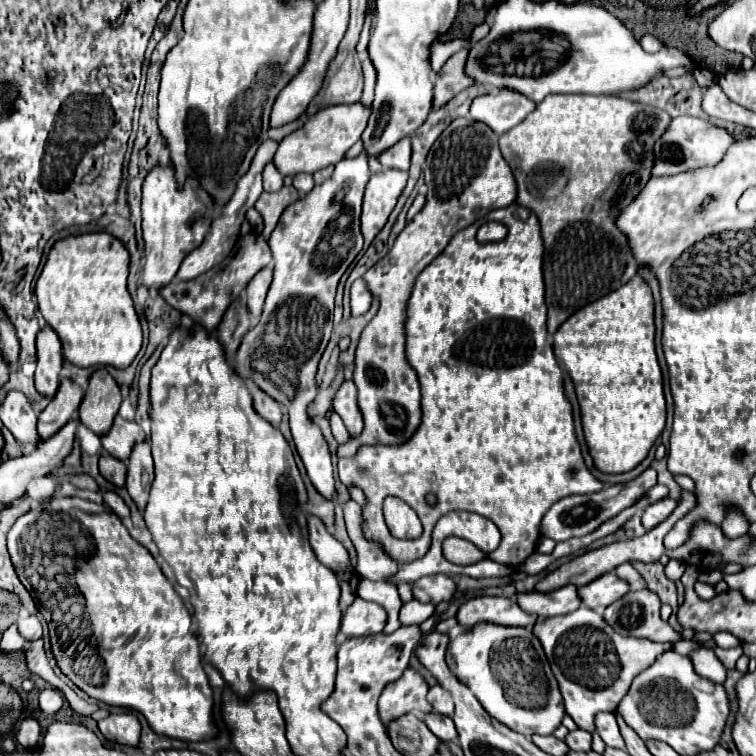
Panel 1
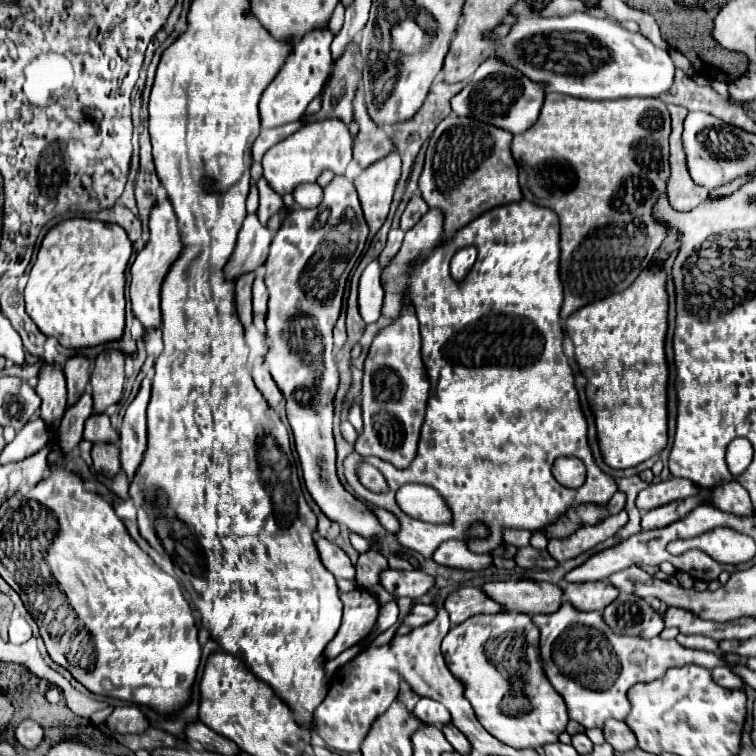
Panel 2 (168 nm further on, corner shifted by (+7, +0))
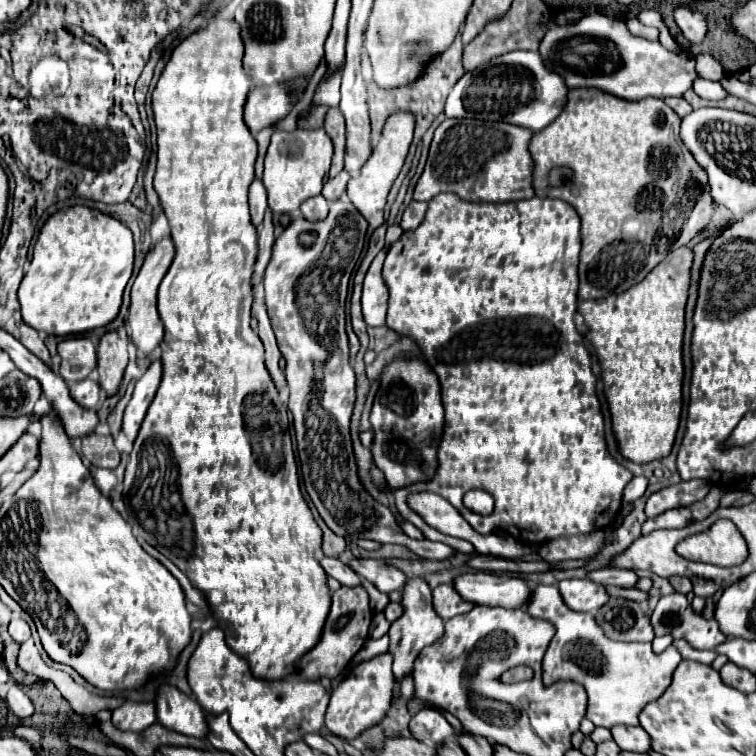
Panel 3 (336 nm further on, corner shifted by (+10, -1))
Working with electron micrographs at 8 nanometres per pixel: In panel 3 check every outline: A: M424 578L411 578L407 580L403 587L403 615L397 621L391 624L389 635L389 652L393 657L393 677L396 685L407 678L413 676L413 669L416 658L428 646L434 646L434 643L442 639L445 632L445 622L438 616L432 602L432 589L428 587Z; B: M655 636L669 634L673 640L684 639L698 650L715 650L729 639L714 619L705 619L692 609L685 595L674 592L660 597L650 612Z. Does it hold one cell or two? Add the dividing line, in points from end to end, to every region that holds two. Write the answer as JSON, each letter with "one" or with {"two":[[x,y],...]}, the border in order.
{"A":"one","B":"one"}

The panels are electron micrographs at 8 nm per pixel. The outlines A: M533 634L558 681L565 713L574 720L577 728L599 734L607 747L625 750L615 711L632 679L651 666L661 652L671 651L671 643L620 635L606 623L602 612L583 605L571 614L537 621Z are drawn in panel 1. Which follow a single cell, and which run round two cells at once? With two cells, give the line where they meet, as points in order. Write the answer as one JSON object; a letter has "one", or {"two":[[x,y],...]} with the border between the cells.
{"A":{"two":[[614,713],[611,711],[599,711],[593,717],[595,730]]}}

